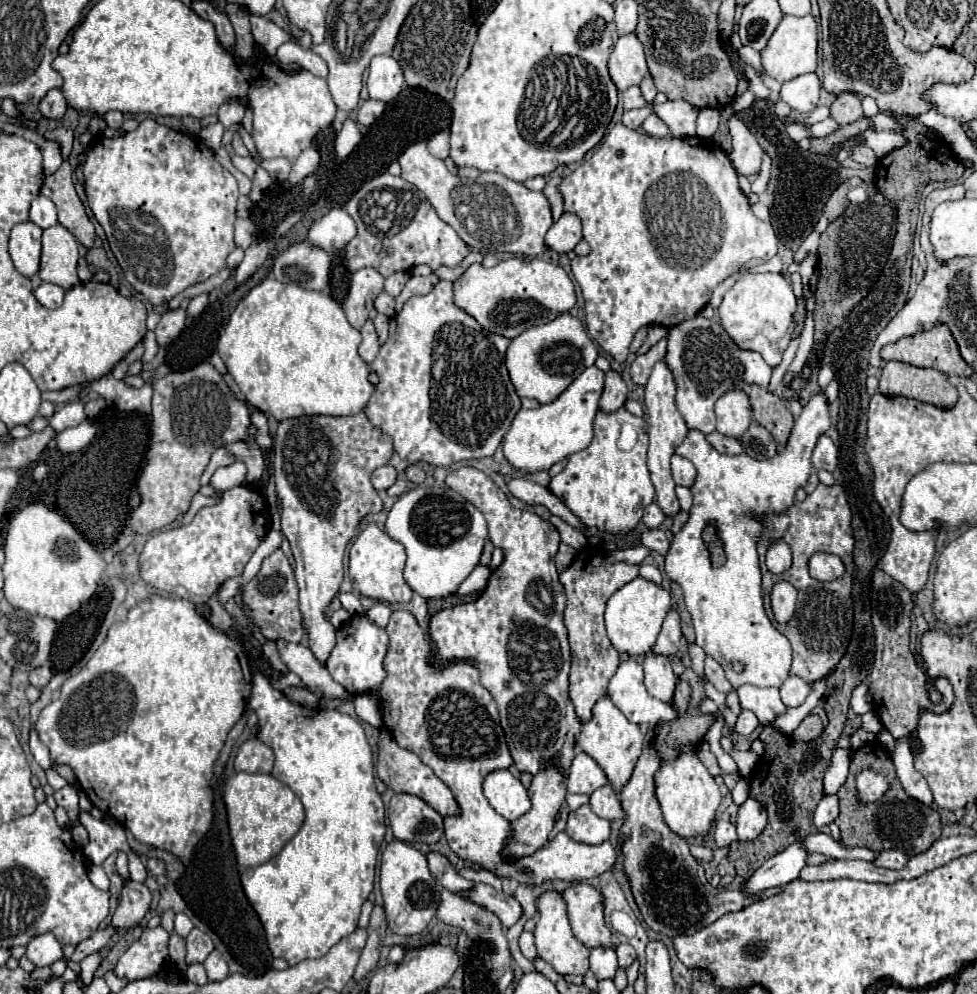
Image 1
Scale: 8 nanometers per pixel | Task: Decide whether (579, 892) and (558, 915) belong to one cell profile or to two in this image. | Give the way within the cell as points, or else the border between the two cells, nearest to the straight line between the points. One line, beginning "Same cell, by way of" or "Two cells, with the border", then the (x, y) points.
Two cells, with the border (562, 893), (564, 901), (566, 901), (568, 906), (568, 917), (572, 931), (576, 939), (584, 943), (590, 950)

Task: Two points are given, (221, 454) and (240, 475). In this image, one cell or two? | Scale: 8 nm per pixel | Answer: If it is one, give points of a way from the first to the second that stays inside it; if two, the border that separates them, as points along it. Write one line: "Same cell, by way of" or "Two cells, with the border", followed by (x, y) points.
Two cells, with the border (213, 476), (214, 473), (220, 467), (229, 467), (231, 464), (235, 463), (235, 460), (237, 460)

